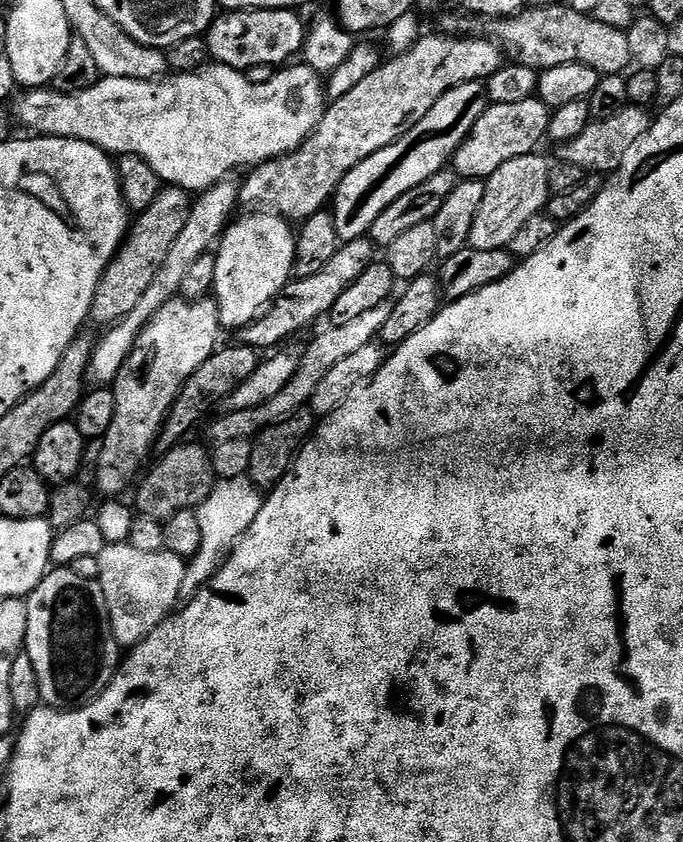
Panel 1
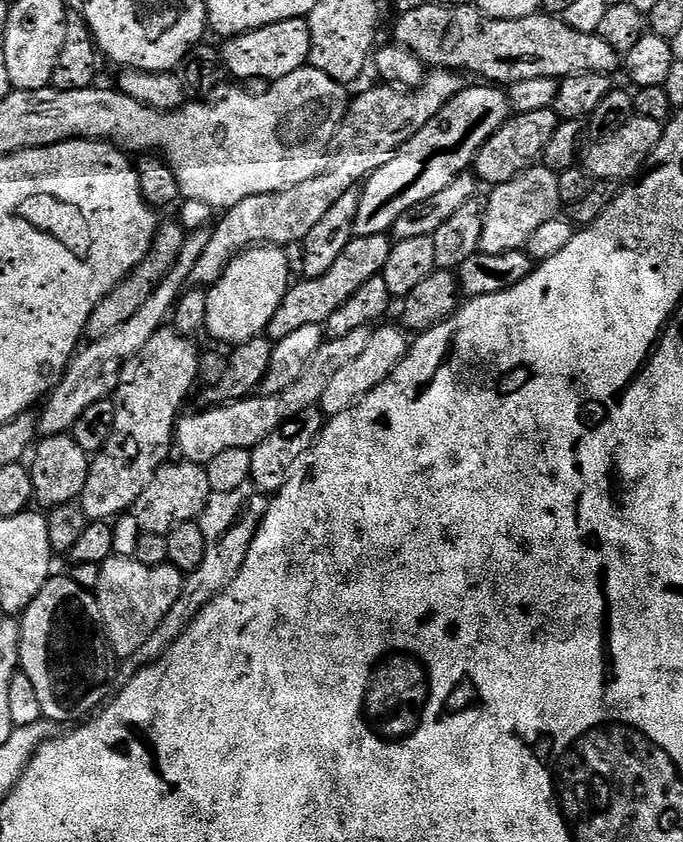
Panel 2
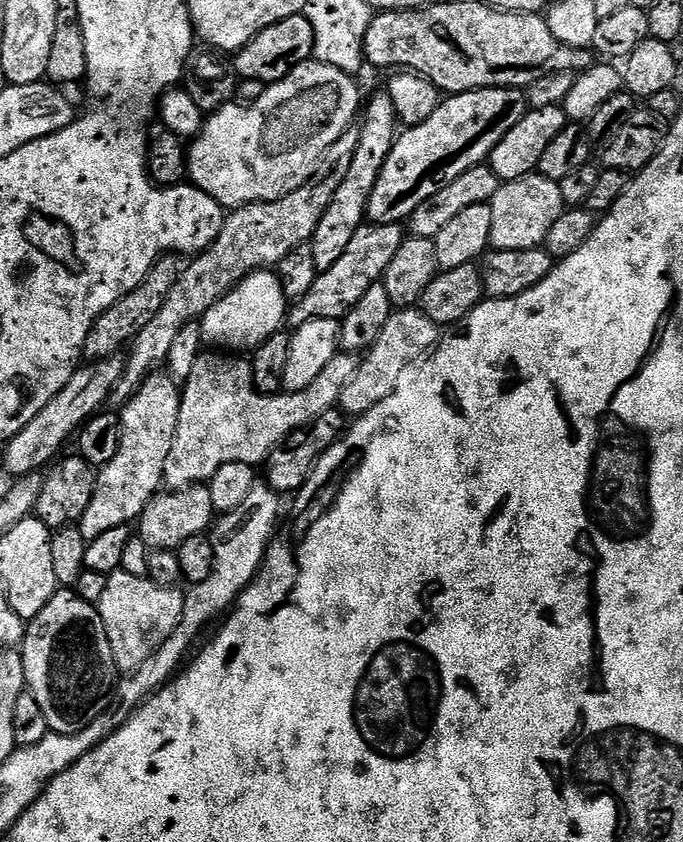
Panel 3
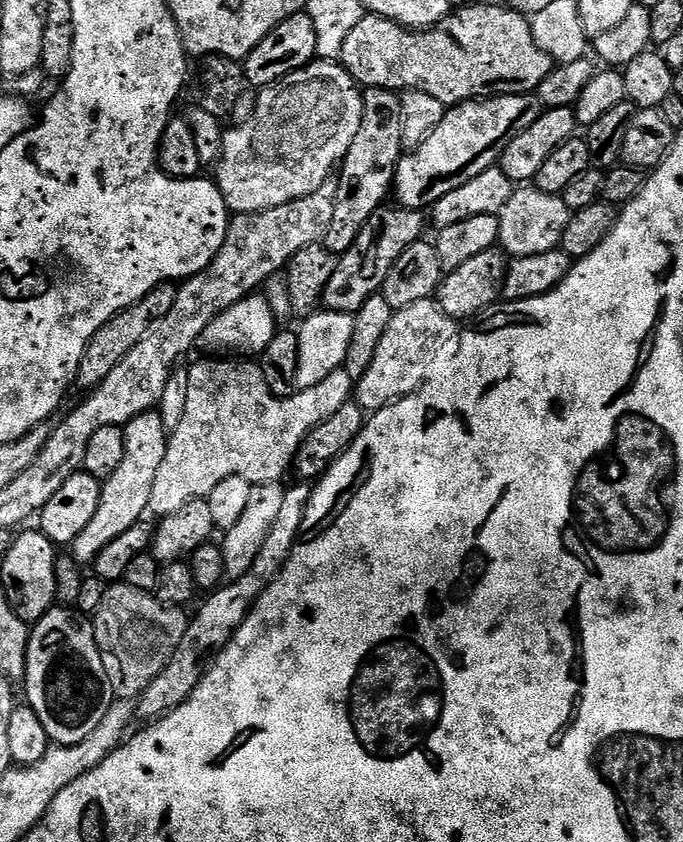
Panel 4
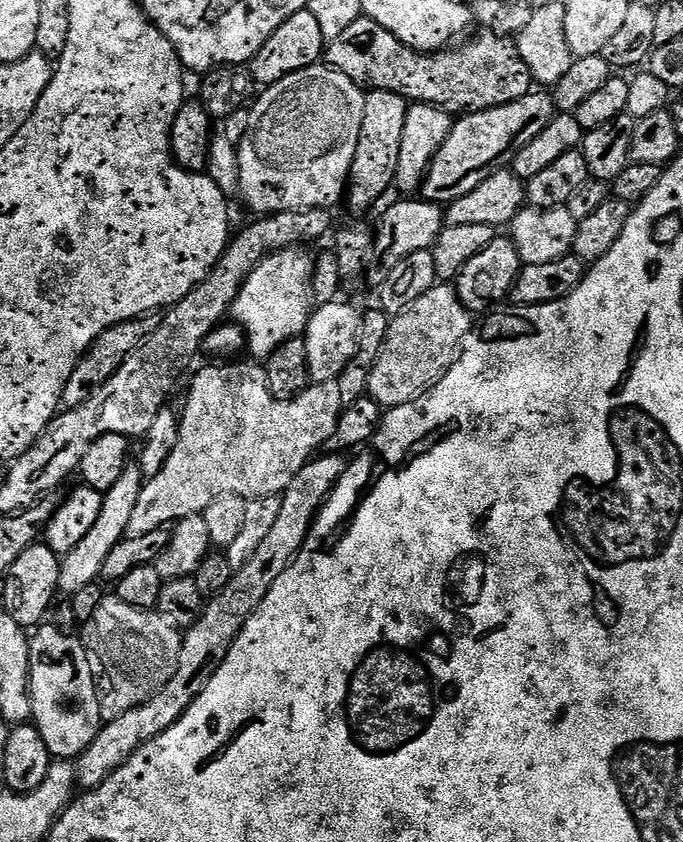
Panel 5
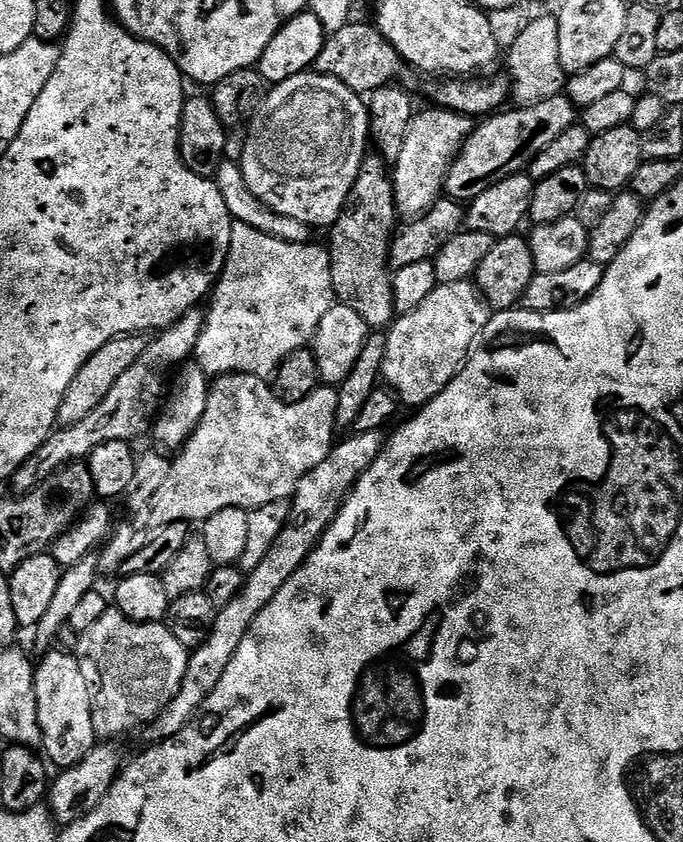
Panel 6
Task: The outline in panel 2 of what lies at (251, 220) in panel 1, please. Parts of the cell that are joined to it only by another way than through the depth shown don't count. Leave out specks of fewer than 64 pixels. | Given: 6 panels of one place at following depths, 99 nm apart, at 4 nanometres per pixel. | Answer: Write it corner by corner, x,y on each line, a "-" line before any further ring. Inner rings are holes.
257,246
239,252
232,259
222,278
218,278
218,282
207,289
204,323
207,335
212,335
220,344
235,346
267,333
293,279
292,268
288,265
288,256
284,252
287,251
280,246

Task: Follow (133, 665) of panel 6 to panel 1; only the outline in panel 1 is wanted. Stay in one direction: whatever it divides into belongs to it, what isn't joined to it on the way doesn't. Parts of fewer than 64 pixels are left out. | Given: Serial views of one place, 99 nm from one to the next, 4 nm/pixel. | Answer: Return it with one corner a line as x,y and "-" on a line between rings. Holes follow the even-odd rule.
105,543
99,562
99,582
106,598
112,633
117,642
131,650
141,644
163,620
167,620
181,603
180,591
182,578
186,578
186,562
181,556
165,551
149,554
147,550
134,550
129,543

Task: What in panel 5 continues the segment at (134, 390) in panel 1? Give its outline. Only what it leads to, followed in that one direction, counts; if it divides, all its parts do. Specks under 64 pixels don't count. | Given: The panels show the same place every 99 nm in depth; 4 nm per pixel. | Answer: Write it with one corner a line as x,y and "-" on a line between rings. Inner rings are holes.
130,466
124,471
122,478
108,492
103,493
102,514
98,516
98,522
94,524
90,534
86,534
86,538
82,538
82,542
61,559
58,589
63,595
65,592
65,597
71,598
90,583
101,579
100,571
106,562
106,557
110,555
110,550
114,550
114,546
118,546
118,542
127,537
130,518
134,515
134,506
138,506
145,483
146,477
143,471
139,467

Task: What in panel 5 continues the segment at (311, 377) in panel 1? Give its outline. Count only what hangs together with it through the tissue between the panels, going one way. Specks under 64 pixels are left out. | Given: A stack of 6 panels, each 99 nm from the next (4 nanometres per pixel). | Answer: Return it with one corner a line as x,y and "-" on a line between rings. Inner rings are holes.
212,362
192,380
188,402
182,407
178,446
166,458
166,466
145,483
138,506
130,518
127,538
142,538
150,530
175,525
188,516
203,514
220,496
234,494
245,500
260,500
264,496
280,496
294,478
329,443
340,424
346,401
339,380
311,383
301,396
281,398
268,384
268,370
263,363

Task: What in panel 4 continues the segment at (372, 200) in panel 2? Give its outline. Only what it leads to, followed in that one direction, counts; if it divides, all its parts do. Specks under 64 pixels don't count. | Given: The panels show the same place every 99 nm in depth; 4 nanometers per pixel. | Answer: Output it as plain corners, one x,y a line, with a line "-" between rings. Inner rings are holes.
532,94
493,96
449,107
426,142
401,155
394,185
394,196
400,199
397,200
399,207
431,209
438,198
450,194
450,190
466,186
466,182
478,178
482,170
497,167
500,155
510,142
514,142
524,130
530,130
530,126
538,122
541,111
540,101

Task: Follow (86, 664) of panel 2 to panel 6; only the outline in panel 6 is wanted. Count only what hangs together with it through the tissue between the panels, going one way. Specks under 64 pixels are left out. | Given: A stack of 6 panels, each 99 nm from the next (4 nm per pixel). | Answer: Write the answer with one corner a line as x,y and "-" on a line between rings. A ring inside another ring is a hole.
48,650
41,656
44,657
38,660
35,670
42,748
45,748
43,751
47,759
53,765
56,763
57,769
63,770
82,762
82,758
86,758
86,754
90,754
97,743
92,717
94,688
93,685
88,685
88,676
71,651

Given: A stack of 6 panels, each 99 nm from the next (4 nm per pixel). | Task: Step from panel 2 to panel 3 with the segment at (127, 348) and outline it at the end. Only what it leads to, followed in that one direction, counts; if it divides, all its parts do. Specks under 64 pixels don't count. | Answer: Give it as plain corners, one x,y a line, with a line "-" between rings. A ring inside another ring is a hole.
119,355
108,360
93,360
77,367
63,390
24,427
3,445
3,471
13,478
31,476
47,469
63,453
64,443
75,437
92,416
109,403
112,391
124,373
125,361
-
85,367
85,368
84,368
-
62,451
62,452
60,452
-
60,452
60,453
59,453
-
42,468
42,469
40,469

